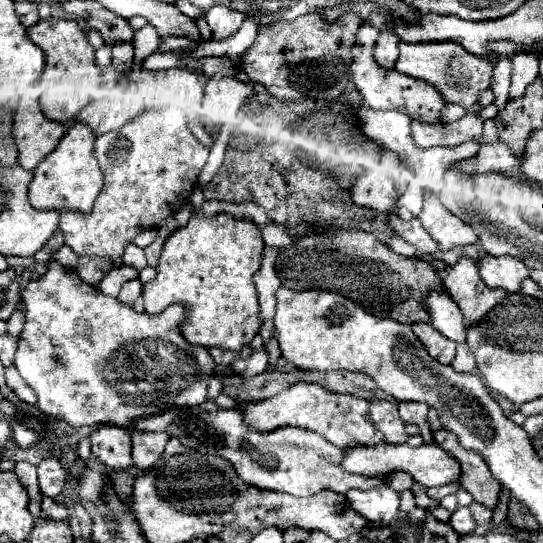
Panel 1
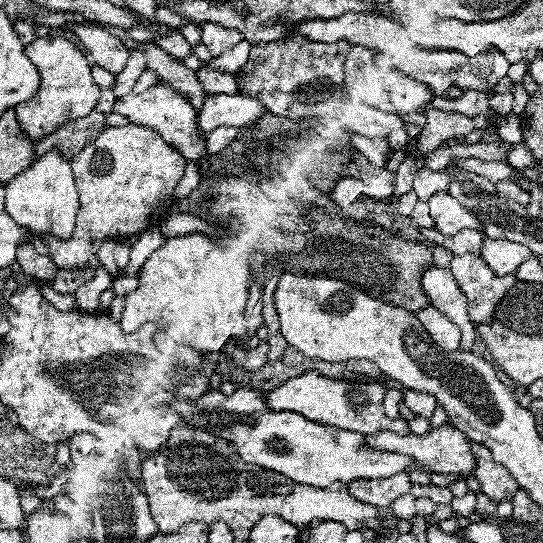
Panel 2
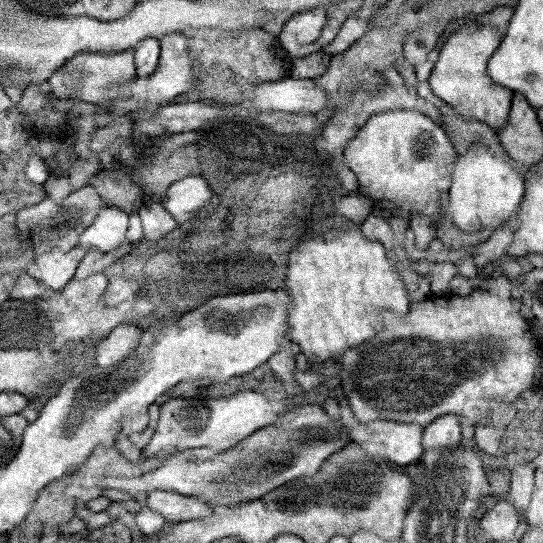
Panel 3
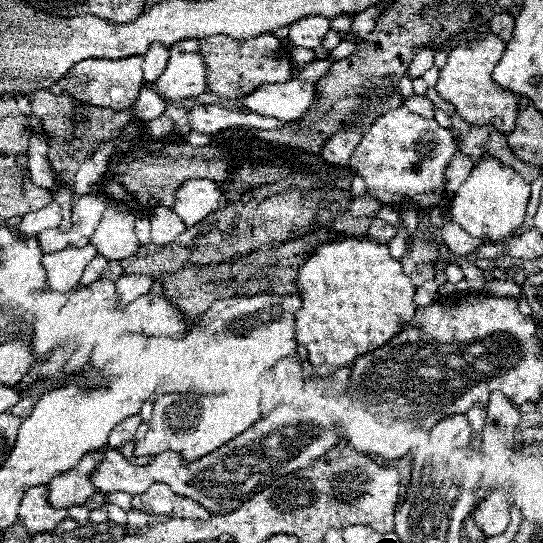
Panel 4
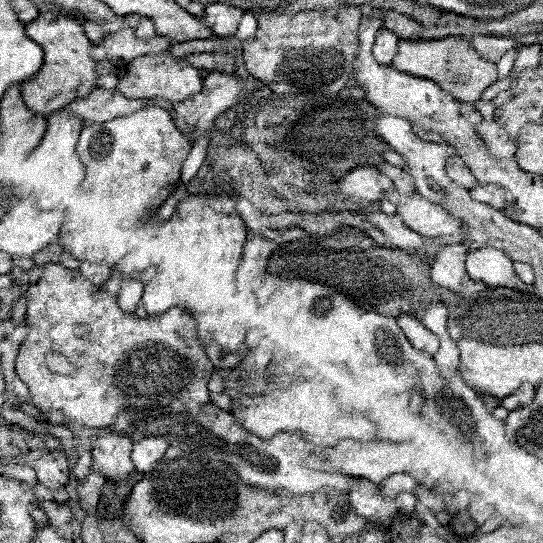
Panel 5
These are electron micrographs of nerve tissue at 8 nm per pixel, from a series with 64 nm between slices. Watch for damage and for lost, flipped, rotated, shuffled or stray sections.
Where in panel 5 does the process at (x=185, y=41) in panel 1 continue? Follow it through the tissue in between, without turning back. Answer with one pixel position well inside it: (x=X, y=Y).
(x=124, y=47)

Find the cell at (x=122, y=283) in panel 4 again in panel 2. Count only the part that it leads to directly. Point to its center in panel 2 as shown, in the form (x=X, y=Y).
(x=439, y=284)

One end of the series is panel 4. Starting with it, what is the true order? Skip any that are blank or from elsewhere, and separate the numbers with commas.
4, 3, 2, 1, 5

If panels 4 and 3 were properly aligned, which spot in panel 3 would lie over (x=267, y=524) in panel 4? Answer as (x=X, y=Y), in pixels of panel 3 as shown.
(x=274, y=527)

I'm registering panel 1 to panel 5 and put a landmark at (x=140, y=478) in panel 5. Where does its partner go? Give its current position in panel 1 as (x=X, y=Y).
(x=140, y=474)

